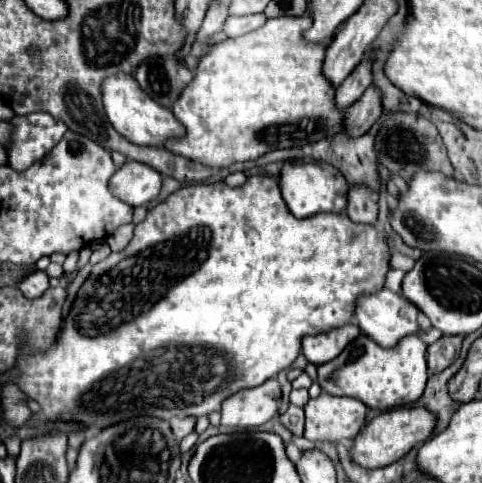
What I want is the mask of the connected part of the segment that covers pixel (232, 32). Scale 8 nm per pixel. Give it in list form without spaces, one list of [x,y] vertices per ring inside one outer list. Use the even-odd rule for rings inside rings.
[[[249,15],[249,17],[229,17],[223,25],[223,33],[227,37],[237,37],[237,35],[245,35],[249,31],[259,29],[263,23],[267,21],[265,15]]]

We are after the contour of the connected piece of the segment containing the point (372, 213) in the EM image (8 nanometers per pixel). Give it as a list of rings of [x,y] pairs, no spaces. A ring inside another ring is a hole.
[[[357,187],[357,189],[349,191],[349,209],[345,213],[355,223],[375,225],[375,221],[377,221],[377,203],[371,195],[371,189]]]

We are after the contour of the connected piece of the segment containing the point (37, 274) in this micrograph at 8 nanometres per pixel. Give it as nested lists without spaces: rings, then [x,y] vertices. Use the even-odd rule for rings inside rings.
[[[33,269],[33,271],[29,271],[29,273],[19,281],[17,287],[21,289],[21,293],[23,293],[25,297],[37,299],[37,297],[41,297],[41,295],[49,289],[49,277],[45,275],[45,271]]]

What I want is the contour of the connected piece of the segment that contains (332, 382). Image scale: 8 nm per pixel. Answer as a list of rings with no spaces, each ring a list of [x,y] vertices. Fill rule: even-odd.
[[[413,333],[403,337],[395,347],[381,347],[371,337],[359,335],[355,341],[351,341],[339,357],[333,361],[319,365],[319,379],[317,383],[321,389],[329,395],[341,395],[341,397],[353,397],[363,401],[371,409],[387,411],[395,407],[403,407],[409,403],[415,403],[427,383],[427,345],[423,339]]]

